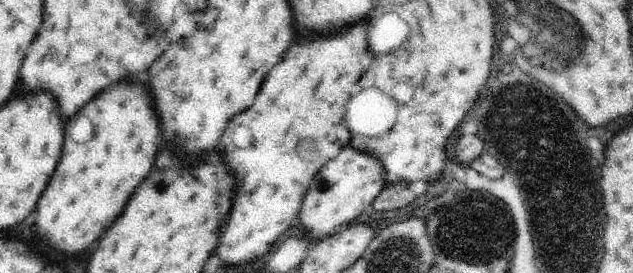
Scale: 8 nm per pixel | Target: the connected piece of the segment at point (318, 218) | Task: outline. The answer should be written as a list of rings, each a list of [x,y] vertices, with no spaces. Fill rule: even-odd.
[[[346,147],[336,159],[328,161],[312,179],[300,211],[300,223],[309,238],[315,240],[328,237],[344,227],[355,223],[366,208],[372,205],[376,196],[387,185],[385,167],[373,153]]]

